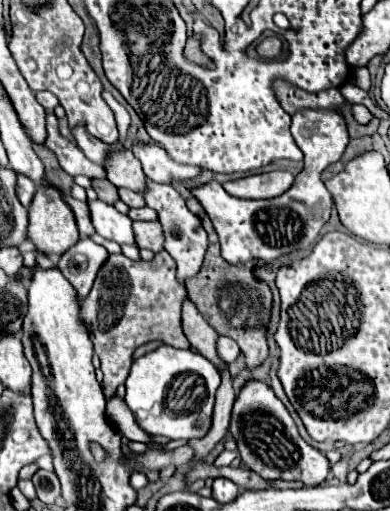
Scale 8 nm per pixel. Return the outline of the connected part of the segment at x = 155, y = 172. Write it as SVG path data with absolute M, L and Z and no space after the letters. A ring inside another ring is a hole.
M133 145L133 155L141 161L147 179L157 183L173 183L173 181L191 181L199 177L203 171L199 167L179 165L169 159L169 155L159 145Z

